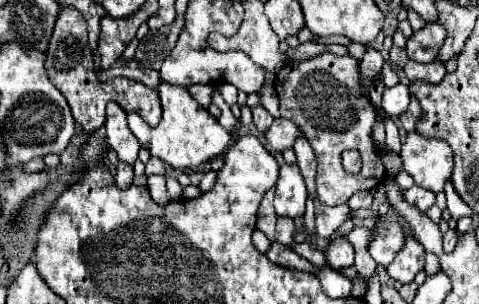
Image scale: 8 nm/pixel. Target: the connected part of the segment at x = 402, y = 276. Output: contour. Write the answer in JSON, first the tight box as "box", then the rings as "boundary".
{"box":[387,237,425,283],"boundary":[[[407,237],[405,247],[401,249],[401,253],[397,253],[393,263],[387,267],[387,273],[393,281],[411,283],[415,275],[423,271],[423,267],[425,267],[425,249],[421,247],[421,243]]]}

